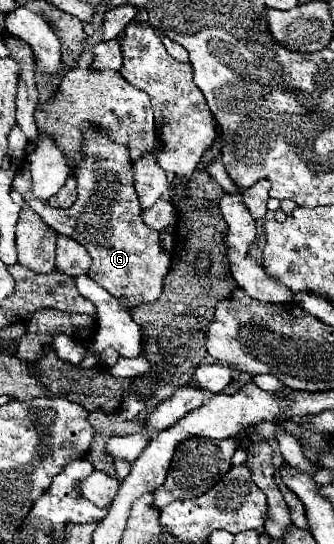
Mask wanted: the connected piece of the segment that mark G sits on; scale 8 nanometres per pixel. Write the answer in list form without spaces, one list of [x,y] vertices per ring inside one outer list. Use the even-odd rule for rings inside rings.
[[[85,127],[83,151],[85,151],[85,159],[81,161],[81,167],[75,171],[77,191],[79,191],[77,201],[65,210],[54,208],[47,201],[40,199],[29,199],[29,205],[41,215],[41,219],[49,227],[53,227],[57,233],[73,237],[77,243],[81,243],[89,251],[89,255],[93,257],[89,277],[93,281],[97,281],[111,295],[125,297],[129,303],[151,303],[161,295],[163,277],[169,271],[169,255],[159,247],[157,231],[149,229],[141,219],[141,207],[139,207],[135,187],[133,187],[131,157],[127,155],[127,147],[111,143],[105,135],[101,135],[99,129]]]

